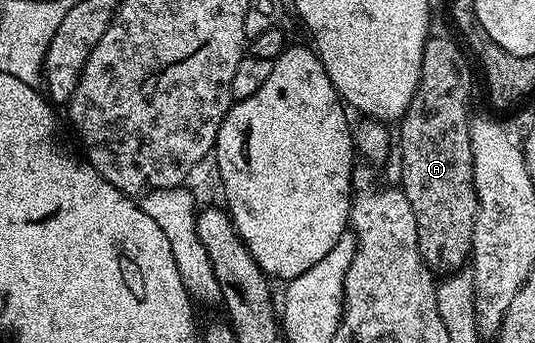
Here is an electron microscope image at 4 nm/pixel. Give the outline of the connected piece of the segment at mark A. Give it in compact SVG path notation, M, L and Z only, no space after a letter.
M428 36L425 43L417 91L397 125L397 161L399 157L399 165L403 168L403 194L405 199L409 199L413 215L417 219L417 239L423 261L427 268L436 274L450 275L468 264L471 256L471 236L479 210L477 191L473 183L473 147L469 143L469 127L473 116L471 69L467 66L467 57L459 50L457 42L450 41L447 37L435 36Z

